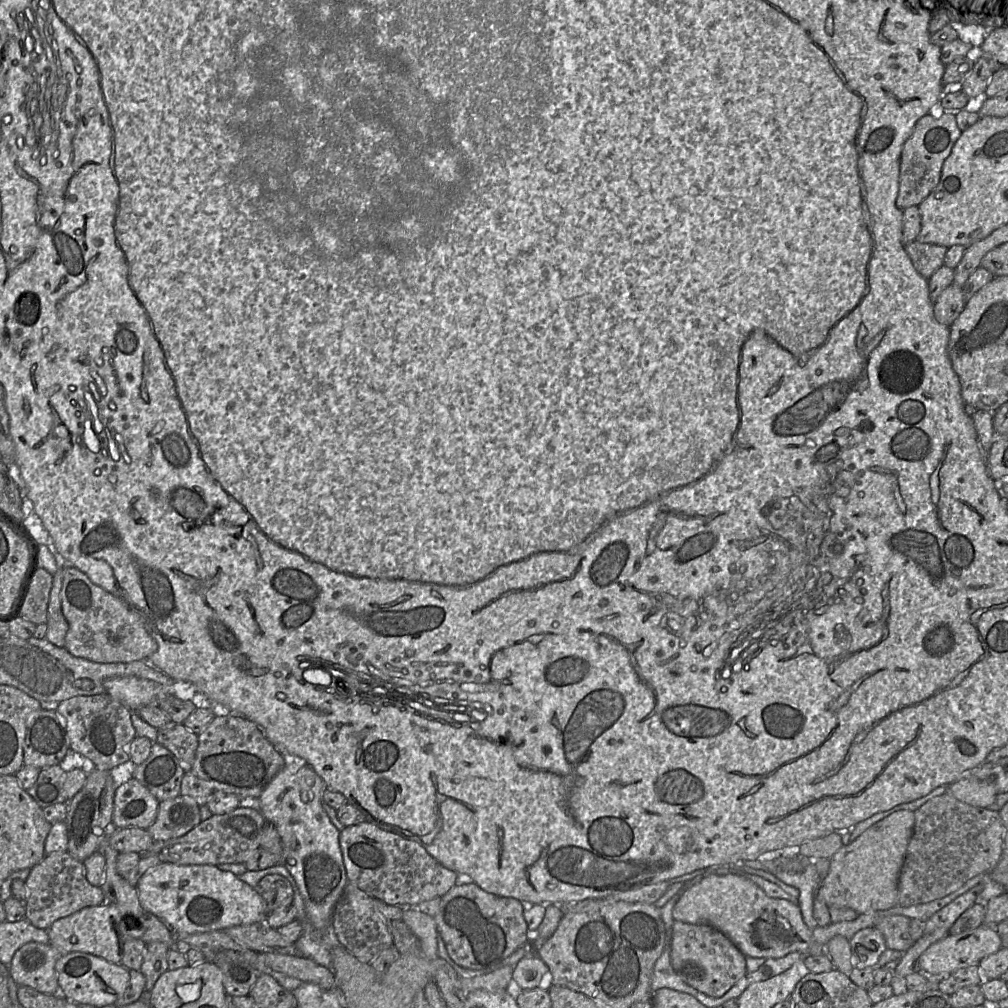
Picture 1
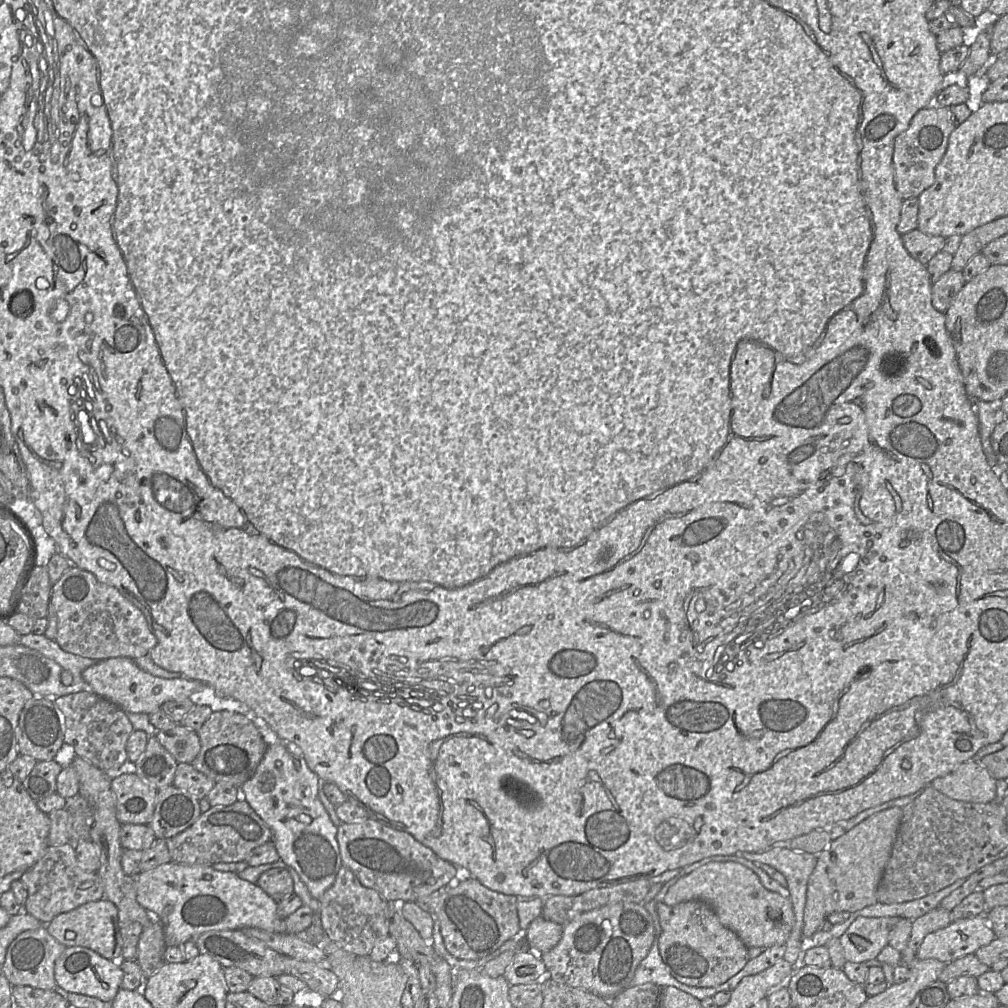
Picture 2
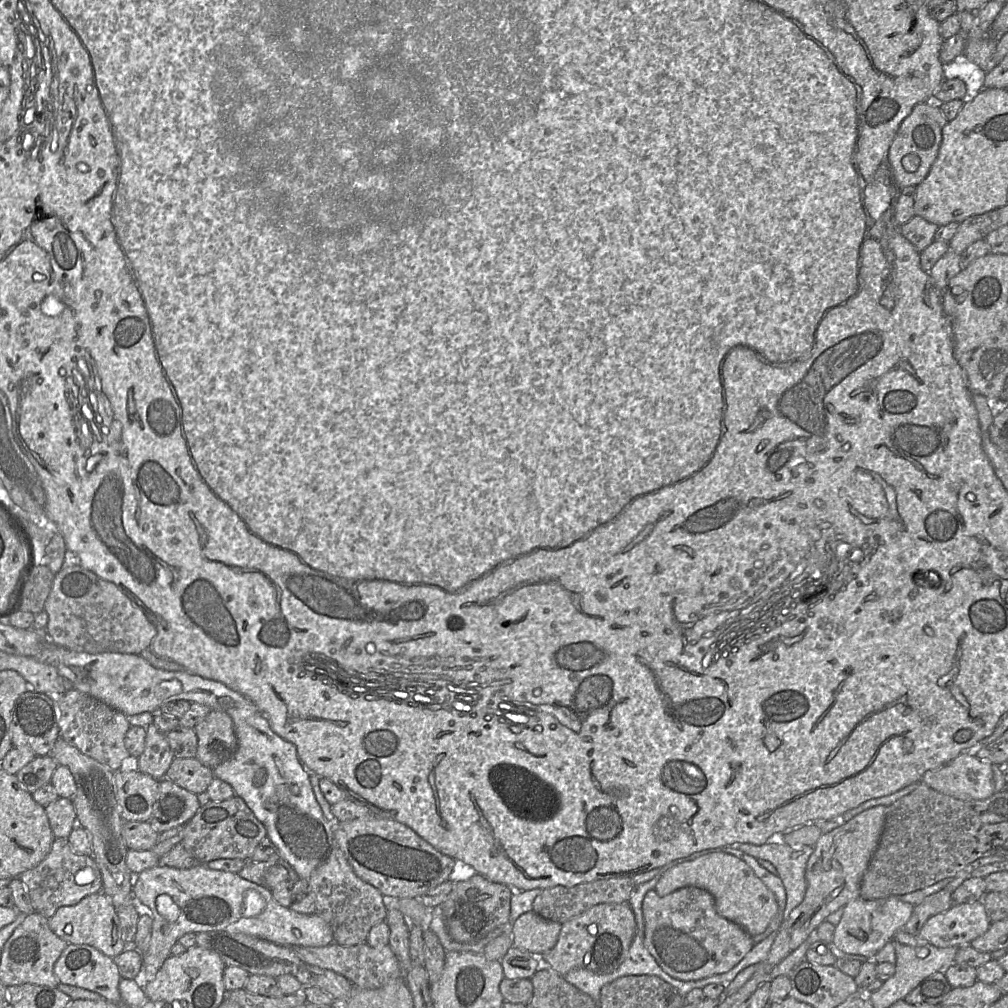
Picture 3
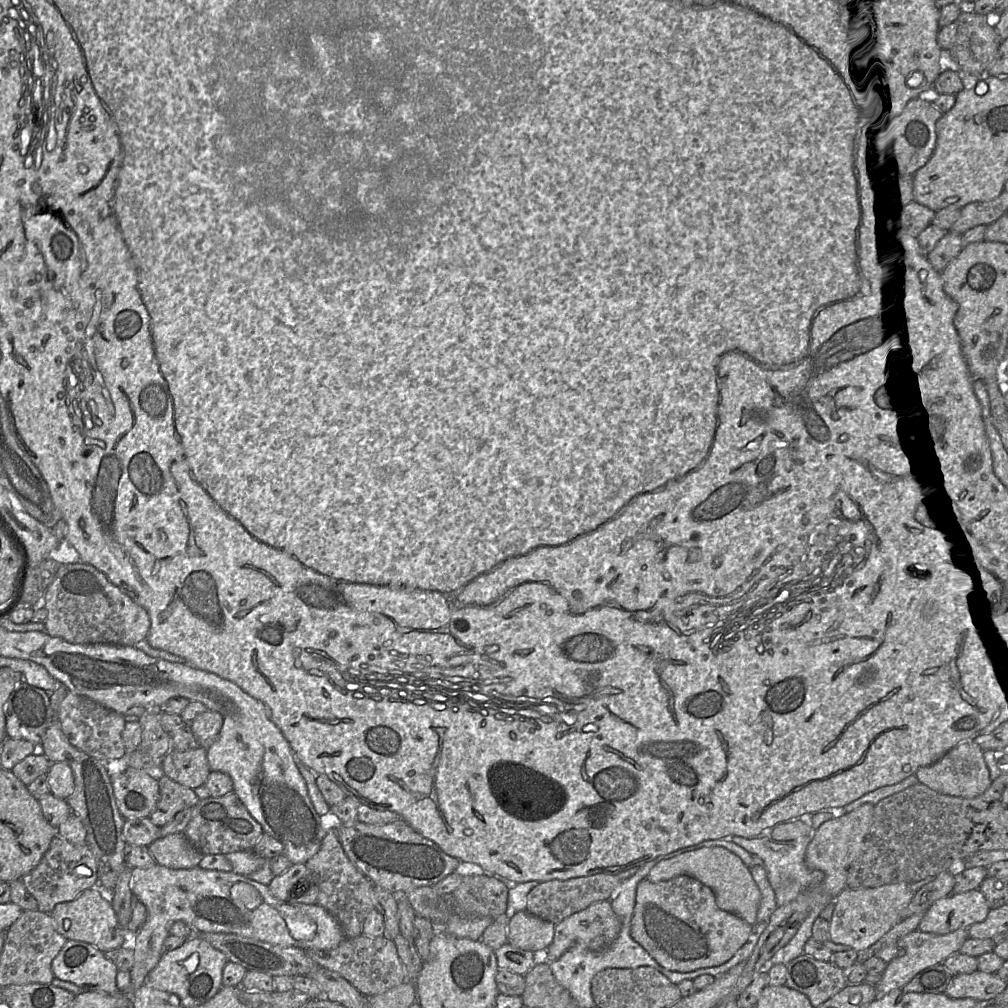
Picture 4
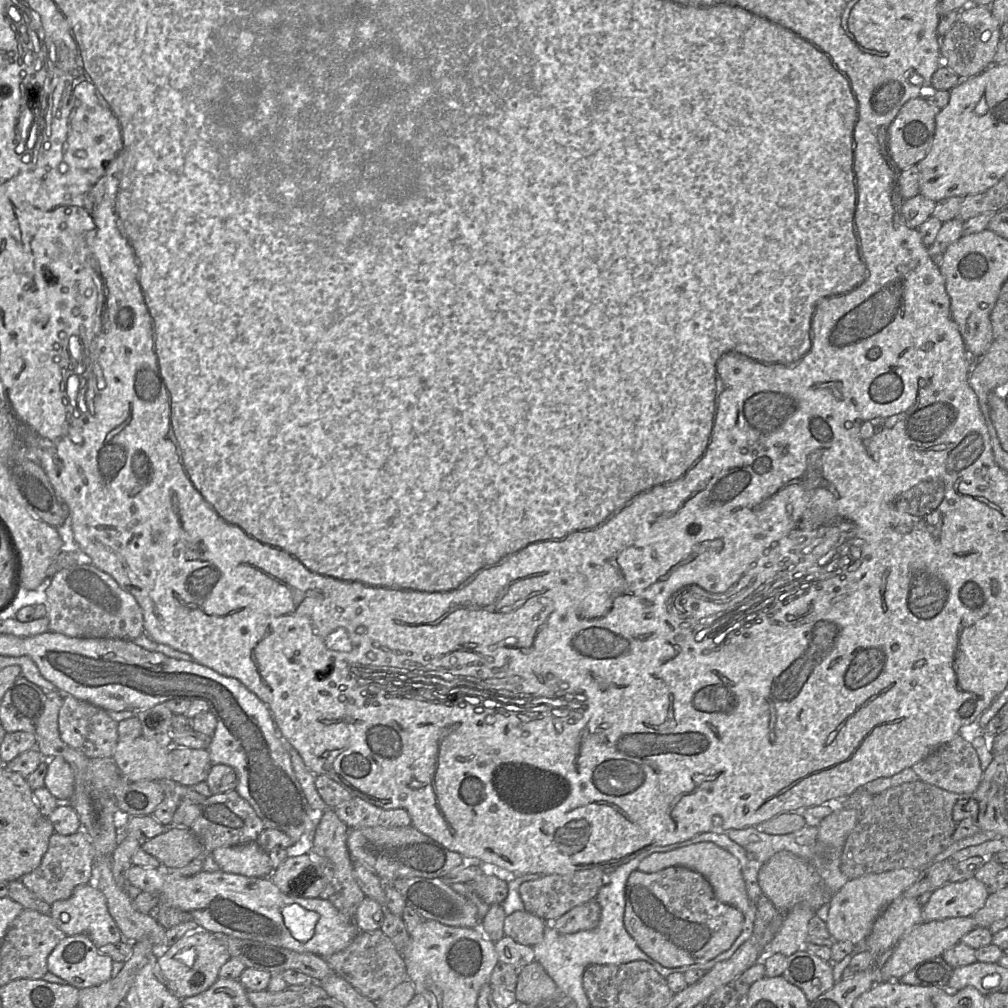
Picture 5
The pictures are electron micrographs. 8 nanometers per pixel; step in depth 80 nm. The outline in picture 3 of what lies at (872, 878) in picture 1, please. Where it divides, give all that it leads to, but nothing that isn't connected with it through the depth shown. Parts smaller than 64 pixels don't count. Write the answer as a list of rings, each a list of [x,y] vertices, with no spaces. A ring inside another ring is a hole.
[[[875,806],[857,814],[848,822],[823,833],[813,848],[805,871],[806,892],[802,902],[778,925],[767,959],[757,966],[775,965],[798,948],[826,917],[851,900],[860,897],[860,884],[878,847],[884,829],[887,806]]]

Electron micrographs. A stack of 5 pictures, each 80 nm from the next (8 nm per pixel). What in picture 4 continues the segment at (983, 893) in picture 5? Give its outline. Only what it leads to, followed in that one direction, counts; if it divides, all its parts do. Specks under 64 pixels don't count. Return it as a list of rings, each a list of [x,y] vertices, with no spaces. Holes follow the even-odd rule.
[[[980,889],[953,894],[935,901],[923,914],[918,929],[934,934],[948,934],[958,929],[968,930],[975,923],[986,919],[990,908]]]

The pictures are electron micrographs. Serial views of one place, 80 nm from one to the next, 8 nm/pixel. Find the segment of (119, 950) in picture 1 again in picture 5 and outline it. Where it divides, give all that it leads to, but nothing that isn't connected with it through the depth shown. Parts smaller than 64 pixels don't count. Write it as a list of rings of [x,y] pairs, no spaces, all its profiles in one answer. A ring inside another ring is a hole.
[[[94,885],[77,886],[68,899],[52,903],[50,905],[50,916],[55,925],[66,936],[86,935],[97,947],[122,940],[122,933],[108,911],[104,895]]]

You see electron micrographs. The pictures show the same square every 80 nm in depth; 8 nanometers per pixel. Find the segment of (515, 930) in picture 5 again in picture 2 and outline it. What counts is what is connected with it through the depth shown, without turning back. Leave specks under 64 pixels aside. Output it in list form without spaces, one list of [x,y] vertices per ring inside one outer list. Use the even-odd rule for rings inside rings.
[[[539,916],[530,923],[522,935],[530,950],[545,953],[560,941],[562,930],[562,925]]]

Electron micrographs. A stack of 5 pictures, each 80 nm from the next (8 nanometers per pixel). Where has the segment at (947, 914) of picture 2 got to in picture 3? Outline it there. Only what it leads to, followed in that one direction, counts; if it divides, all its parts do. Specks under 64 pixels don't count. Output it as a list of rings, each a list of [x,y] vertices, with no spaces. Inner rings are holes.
[[[943,888],[927,896],[920,904],[913,906],[911,917],[902,930],[913,936],[919,936],[926,921],[939,913],[945,912],[953,905],[951,893]]]

